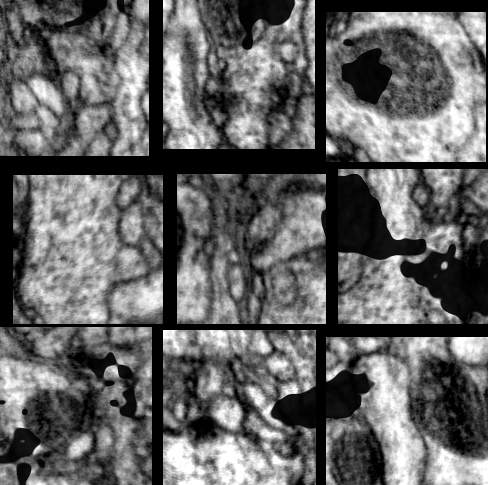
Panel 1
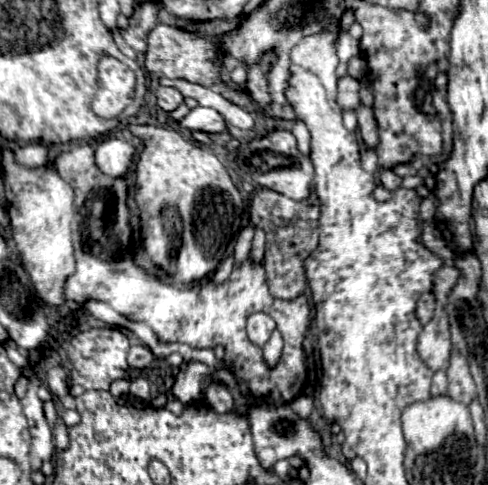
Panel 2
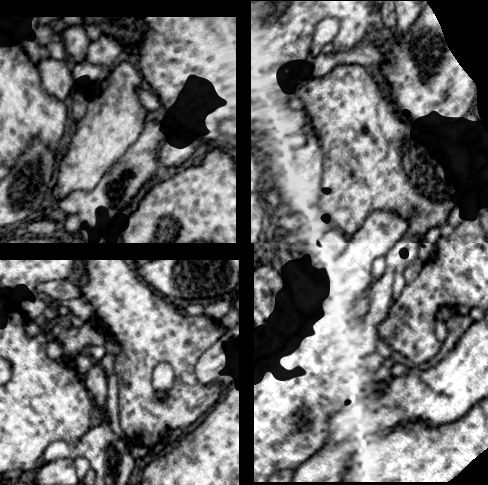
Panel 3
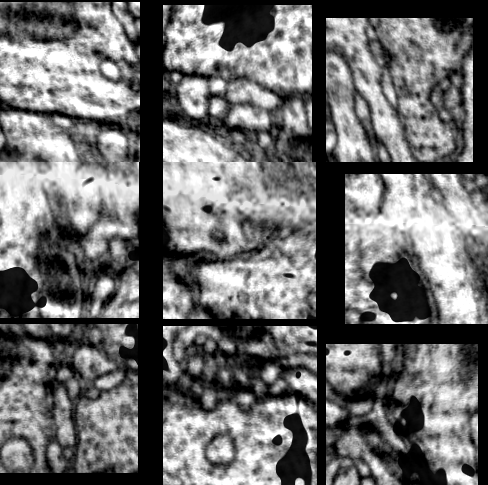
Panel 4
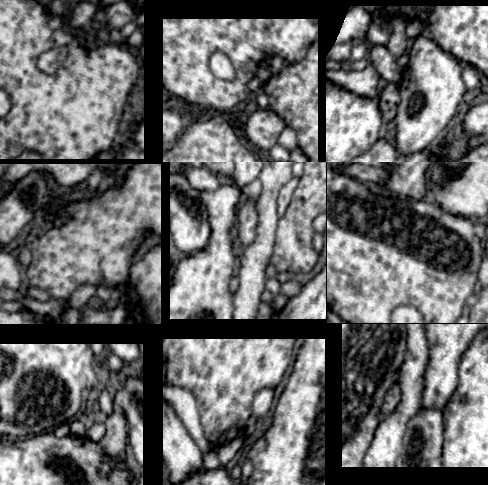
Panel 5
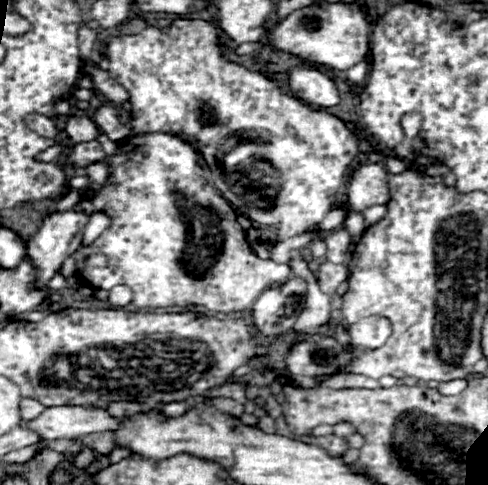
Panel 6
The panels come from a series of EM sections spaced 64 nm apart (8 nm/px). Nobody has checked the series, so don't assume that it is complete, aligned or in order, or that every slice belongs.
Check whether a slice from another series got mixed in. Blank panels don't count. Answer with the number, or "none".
none

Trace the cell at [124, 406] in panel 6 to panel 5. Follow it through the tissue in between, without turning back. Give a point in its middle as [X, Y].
[392, 400]

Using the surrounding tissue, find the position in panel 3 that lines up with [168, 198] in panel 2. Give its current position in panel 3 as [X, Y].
[176, 221]

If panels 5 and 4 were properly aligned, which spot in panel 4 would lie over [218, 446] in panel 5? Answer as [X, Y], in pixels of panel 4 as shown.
[366, 396]

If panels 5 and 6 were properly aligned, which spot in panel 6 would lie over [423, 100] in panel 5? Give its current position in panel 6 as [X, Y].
[314, 30]

